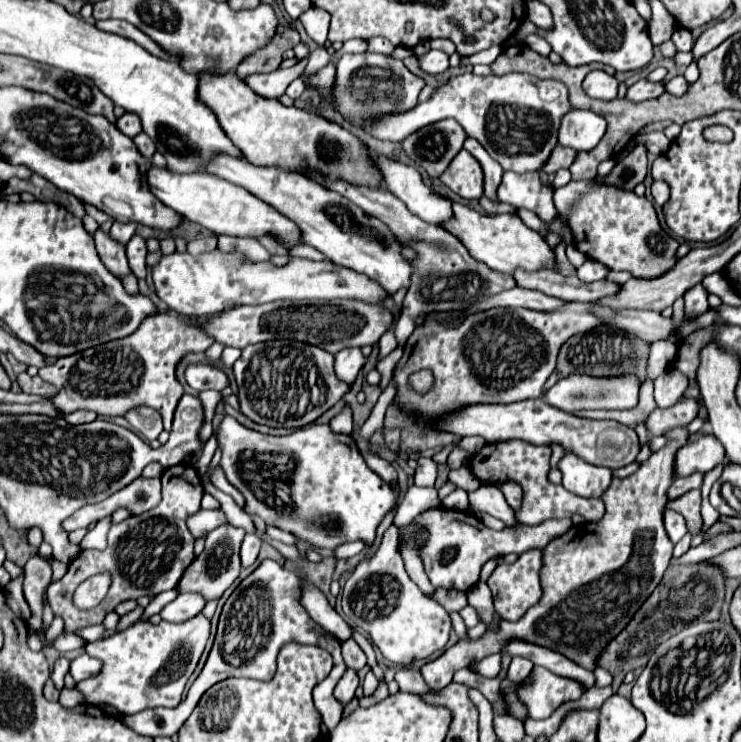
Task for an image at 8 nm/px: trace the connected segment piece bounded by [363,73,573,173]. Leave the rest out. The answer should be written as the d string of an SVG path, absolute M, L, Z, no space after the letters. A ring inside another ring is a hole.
M463 73L439 85L425 103L409 109L409 113L375 117L365 121L363 129L375 139L397 143L425 125L453 117L461 123L469 137L477 139L505 171L527 173L541 171L541 165L545 165L549 159L551 149L559 143L557 129L567 111L573 111L573 107L569 105L567 89L561 81L543 81L527 73L509 73L503 77L479 77L473 73Z

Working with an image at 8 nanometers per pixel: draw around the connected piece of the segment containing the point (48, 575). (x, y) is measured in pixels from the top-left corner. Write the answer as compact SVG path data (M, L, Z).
M31 557L25 563L25 579L23 579L23 593L25 601L29 603L33 617L29 619L29 629L37 631L41 627L41 611L43 611L43 593L52 580L52 569L47 559Z

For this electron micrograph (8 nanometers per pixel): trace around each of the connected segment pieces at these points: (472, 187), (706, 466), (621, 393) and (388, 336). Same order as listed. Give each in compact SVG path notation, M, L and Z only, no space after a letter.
M465 149L457 153L451 165L439 175L439 181L463 199L479 199L483 195L481 165Z
M701 433L693 443L679 449L675 457L675 475L685 477L691 473L707 473L725 459L725 449L721 441L713 437L713 433Z
M573 373L559 383L555 383L547 393L545 401L561 411L581 411L581 409L633 409L639 401L639 379L637 377L613 377L597 379L589 375Z
M389 329L379 339L379 355L381 355L381 359L387 357L387 353L391 353L395 347L397 347L397 339L393 335L393 329Z

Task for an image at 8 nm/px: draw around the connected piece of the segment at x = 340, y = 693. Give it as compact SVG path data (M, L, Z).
M347 669L347 671L343 673L343 677L341 677L341 681L339 681L337 687L335 687L335 697L337 697L343 705L347 705L347 703L355 697L355 689L357 689L357 685L359 685L357 671Z

